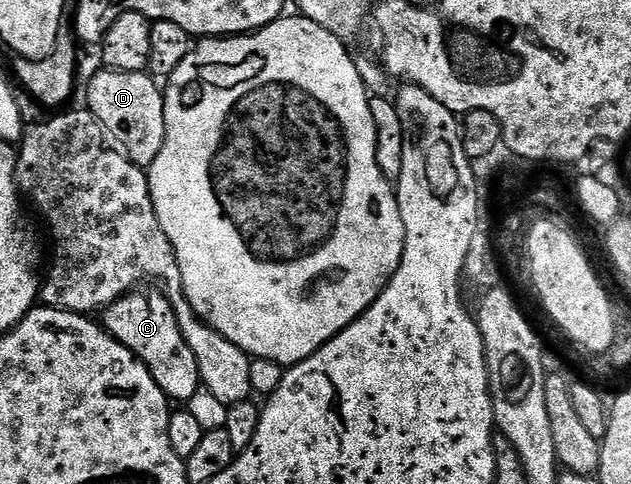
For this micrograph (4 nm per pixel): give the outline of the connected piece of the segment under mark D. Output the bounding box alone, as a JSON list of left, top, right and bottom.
[88,71,166,166]

